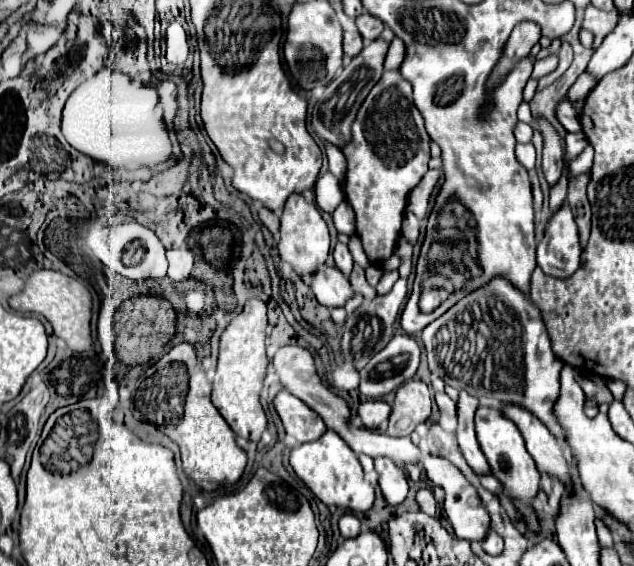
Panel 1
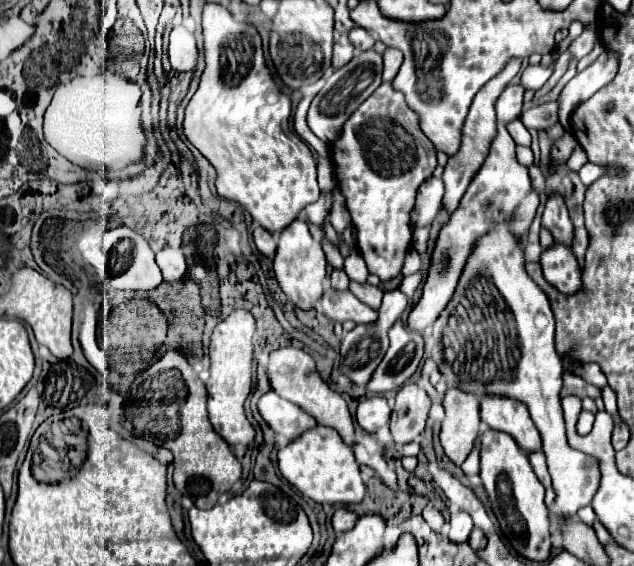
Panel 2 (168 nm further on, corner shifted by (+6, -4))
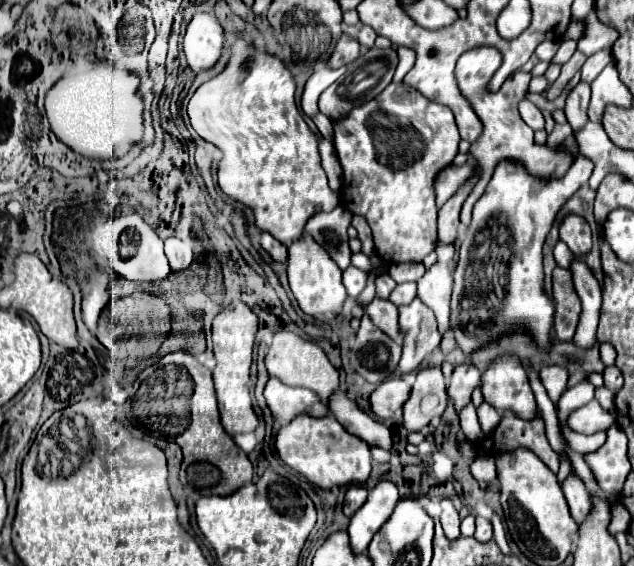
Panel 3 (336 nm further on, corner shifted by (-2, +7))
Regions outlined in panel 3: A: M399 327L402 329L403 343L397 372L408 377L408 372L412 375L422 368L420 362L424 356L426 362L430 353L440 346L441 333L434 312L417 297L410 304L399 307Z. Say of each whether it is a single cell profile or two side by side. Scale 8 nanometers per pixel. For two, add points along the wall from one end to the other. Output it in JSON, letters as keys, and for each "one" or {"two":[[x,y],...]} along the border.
{"A":"one"}

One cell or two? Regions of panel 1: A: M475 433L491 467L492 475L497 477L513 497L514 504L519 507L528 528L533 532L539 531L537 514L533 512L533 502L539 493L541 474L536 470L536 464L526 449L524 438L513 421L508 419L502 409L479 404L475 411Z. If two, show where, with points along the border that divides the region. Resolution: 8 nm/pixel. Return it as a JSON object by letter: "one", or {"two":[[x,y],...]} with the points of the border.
{"A":"one"}

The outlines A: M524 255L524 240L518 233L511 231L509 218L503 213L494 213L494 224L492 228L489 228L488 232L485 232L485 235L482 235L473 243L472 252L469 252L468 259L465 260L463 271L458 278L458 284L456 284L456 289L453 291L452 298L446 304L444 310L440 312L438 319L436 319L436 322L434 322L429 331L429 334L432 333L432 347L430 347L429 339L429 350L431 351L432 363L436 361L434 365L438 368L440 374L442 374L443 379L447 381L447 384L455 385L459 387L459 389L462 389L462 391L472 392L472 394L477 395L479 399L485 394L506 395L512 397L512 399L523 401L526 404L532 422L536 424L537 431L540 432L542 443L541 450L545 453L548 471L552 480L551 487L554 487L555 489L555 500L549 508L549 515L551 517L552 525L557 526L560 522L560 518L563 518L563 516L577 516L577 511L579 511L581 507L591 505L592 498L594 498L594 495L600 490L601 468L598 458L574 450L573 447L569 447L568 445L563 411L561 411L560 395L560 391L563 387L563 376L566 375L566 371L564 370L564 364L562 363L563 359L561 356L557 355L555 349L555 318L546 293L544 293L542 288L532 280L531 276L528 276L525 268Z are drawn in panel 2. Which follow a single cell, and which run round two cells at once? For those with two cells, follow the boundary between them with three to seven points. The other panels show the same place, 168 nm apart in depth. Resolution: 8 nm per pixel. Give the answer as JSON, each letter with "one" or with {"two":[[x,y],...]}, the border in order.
{"A":"one"}

